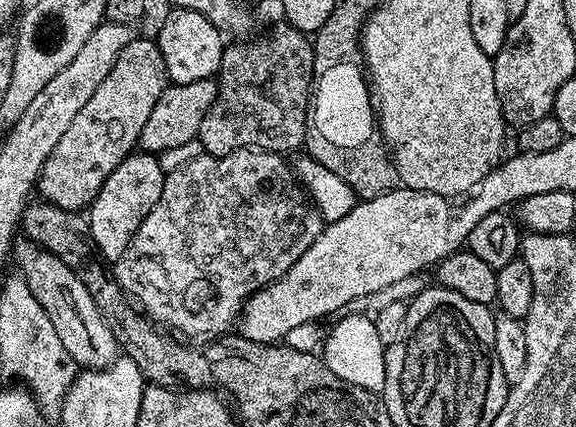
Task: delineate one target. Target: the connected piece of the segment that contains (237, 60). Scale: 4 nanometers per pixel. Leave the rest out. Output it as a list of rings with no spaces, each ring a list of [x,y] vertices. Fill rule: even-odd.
[[[278,24],[264,37],[257,38],[252,45],[252,41],[243,39],[224,48],[217,74],[217,99],[213,107],[209,107],[197,138],[203,144],[204,154],[224,157],[238,149],[261,149],[269,153],[287,155],[290,149],[295,149],[298,145],[300,148],[306,142],[309,106],[313,100],[313,82],[317,76],[317,52],[308,34],[297,31],[289,24]]]

